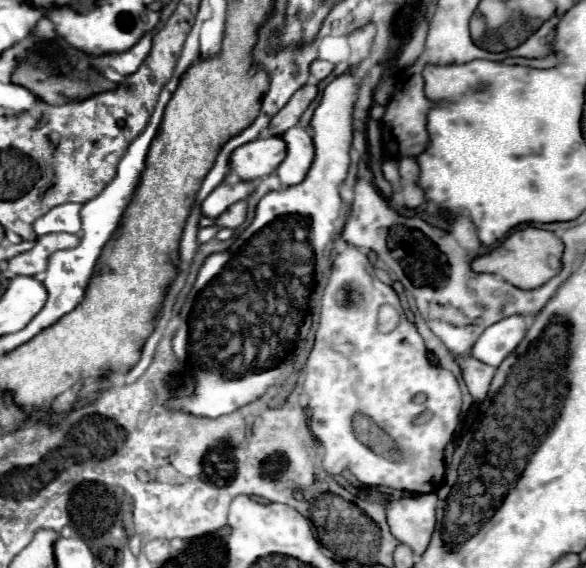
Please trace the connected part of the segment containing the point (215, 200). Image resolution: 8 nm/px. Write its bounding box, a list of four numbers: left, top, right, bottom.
[202,180,254,218]

